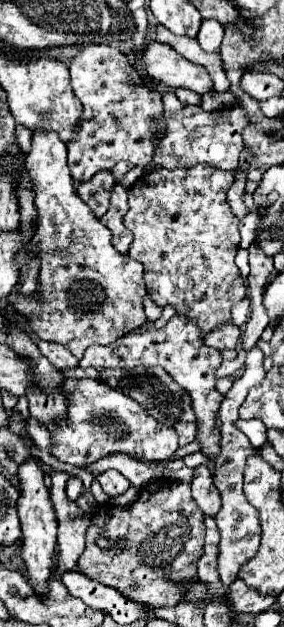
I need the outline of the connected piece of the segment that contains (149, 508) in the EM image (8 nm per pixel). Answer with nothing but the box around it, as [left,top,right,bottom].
[78,481,204,609]

